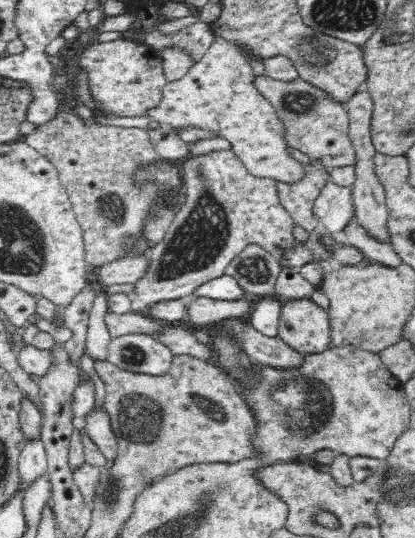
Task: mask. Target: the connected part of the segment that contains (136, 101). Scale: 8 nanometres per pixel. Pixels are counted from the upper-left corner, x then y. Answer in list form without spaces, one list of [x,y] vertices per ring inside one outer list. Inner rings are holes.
[[[125,38],[109,43],[94,42],[86,46],[78,65],[85,69],[91,97],[99,103],[99,111],[108,116],[142,117],[162,101],[163,87],[168,83],[163,72],[162,59],[145,44]]]

